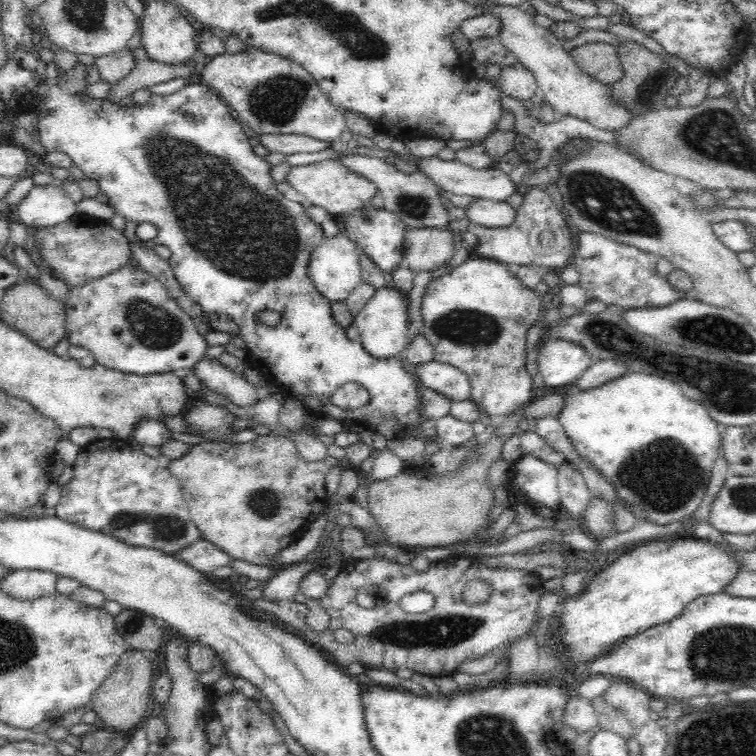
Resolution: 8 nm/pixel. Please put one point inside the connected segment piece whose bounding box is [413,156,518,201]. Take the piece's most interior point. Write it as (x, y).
(454, 178)

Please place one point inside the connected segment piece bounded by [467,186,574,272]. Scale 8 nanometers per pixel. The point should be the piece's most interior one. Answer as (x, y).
(539, 236)

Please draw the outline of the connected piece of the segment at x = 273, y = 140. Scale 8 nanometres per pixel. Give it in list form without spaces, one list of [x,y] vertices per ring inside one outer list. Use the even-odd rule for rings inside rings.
[[[258,134],[254,143],[259,143],[268,152],[279,152],[284,155],[306,152],[320,152],[329,148],[331,142],[322,142],[316,138],[301,134]]]

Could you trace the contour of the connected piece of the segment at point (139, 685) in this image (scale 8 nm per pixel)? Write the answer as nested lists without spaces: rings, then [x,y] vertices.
[[[126,648],[109,676],[92,695],[90,708],[94,709],[101,726],[126,734],[133,726],[140,726],[155,706],[150,695],[152,665],[149,653]]]

